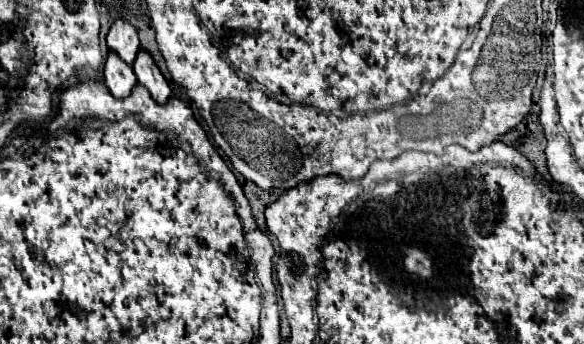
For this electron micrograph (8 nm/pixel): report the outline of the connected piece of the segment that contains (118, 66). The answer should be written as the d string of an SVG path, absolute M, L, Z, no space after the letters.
M108 52L106 66L104 66L104 84L116 98L126 98L134 84L136 84L136 74L132 66L122 62L114 52Z

